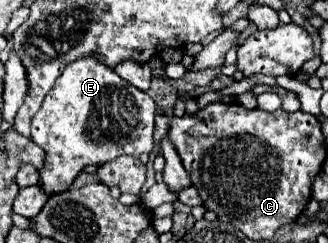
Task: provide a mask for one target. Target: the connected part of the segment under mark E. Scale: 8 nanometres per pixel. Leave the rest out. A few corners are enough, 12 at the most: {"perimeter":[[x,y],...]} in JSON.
{"perimeter":[[69,63],[31,119],[41,191],[151,153],[153,99]]}

